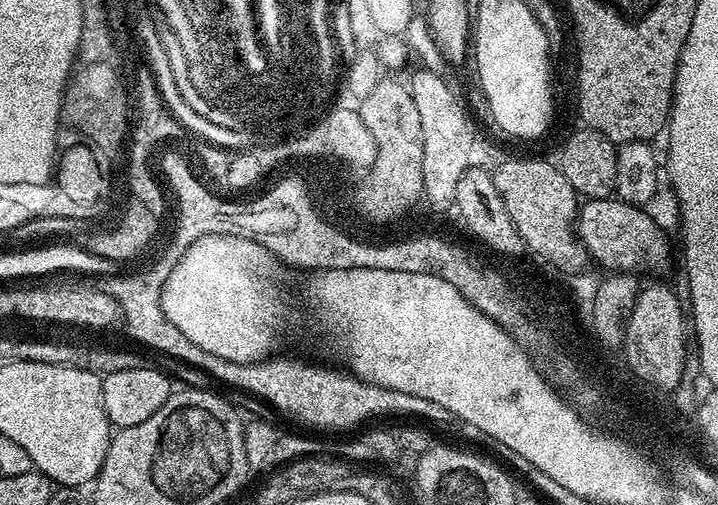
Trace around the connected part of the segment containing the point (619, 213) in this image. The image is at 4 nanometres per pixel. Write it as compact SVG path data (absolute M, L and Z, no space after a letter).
M615 198L607 200L585 199L579 205L576 217L576 235L584 243L584 249L588 251L589 257L596 260L604 270L615 270L620 274L641 274L640 272L656 272L668 260L668 240L664 237L662 229L656 225L656 220L652 216L647 216L643 207L635 204L627 204Z

